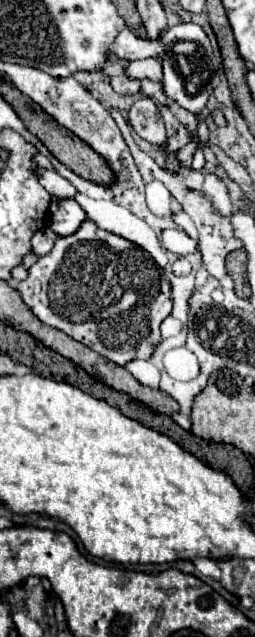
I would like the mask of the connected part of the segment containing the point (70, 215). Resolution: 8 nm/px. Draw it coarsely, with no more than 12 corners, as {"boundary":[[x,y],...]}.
{"boundary":[[73,199],[51,203],[49,227],[73,235],[87,219]]}

